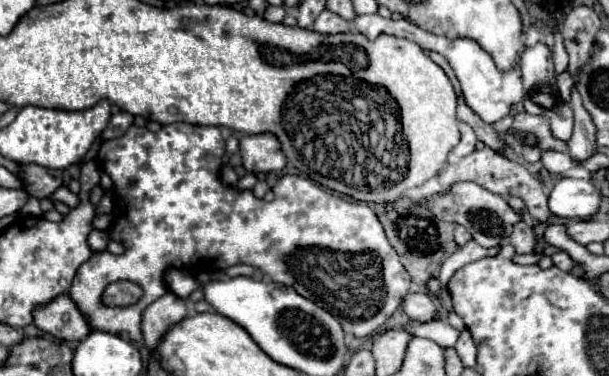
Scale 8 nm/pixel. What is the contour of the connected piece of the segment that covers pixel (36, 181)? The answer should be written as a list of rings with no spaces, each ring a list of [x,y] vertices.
[[[22,165],[20,179],[26,181],[26,193],[36,199],[44,199],[62,185],[62,171],[46,169],[40,165]]]

